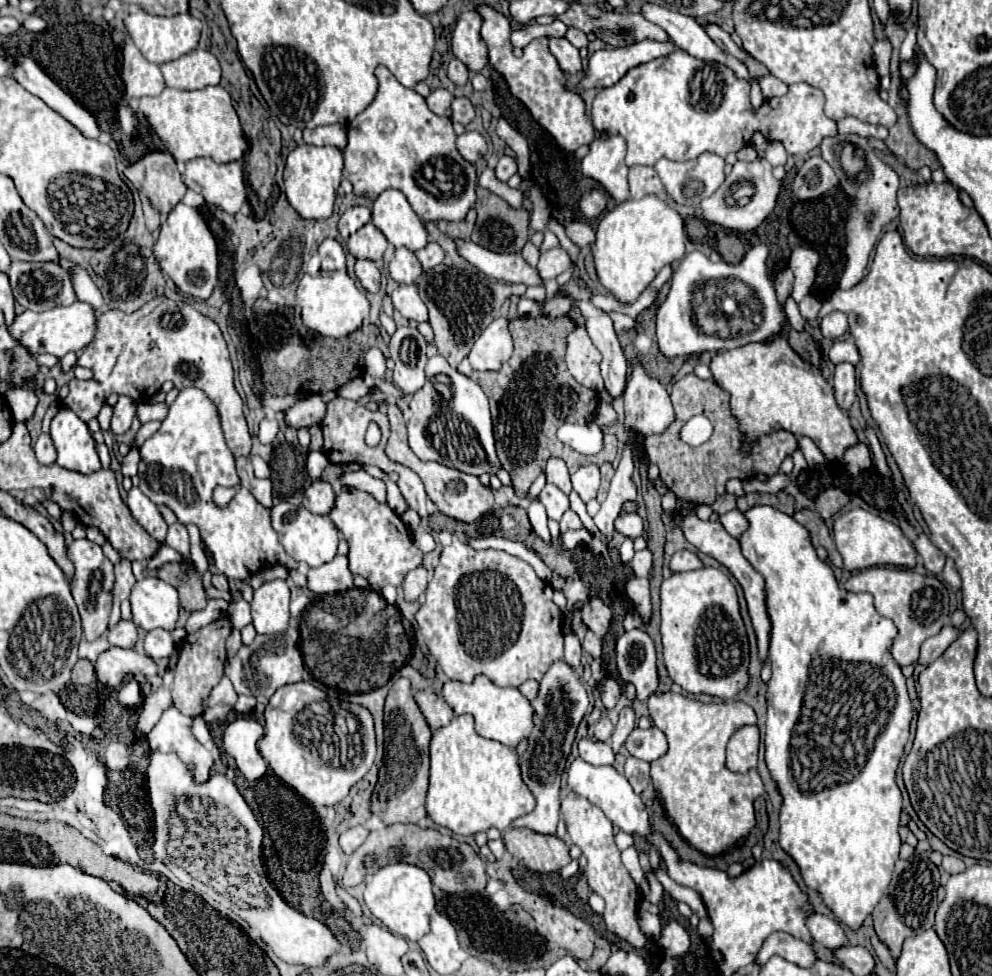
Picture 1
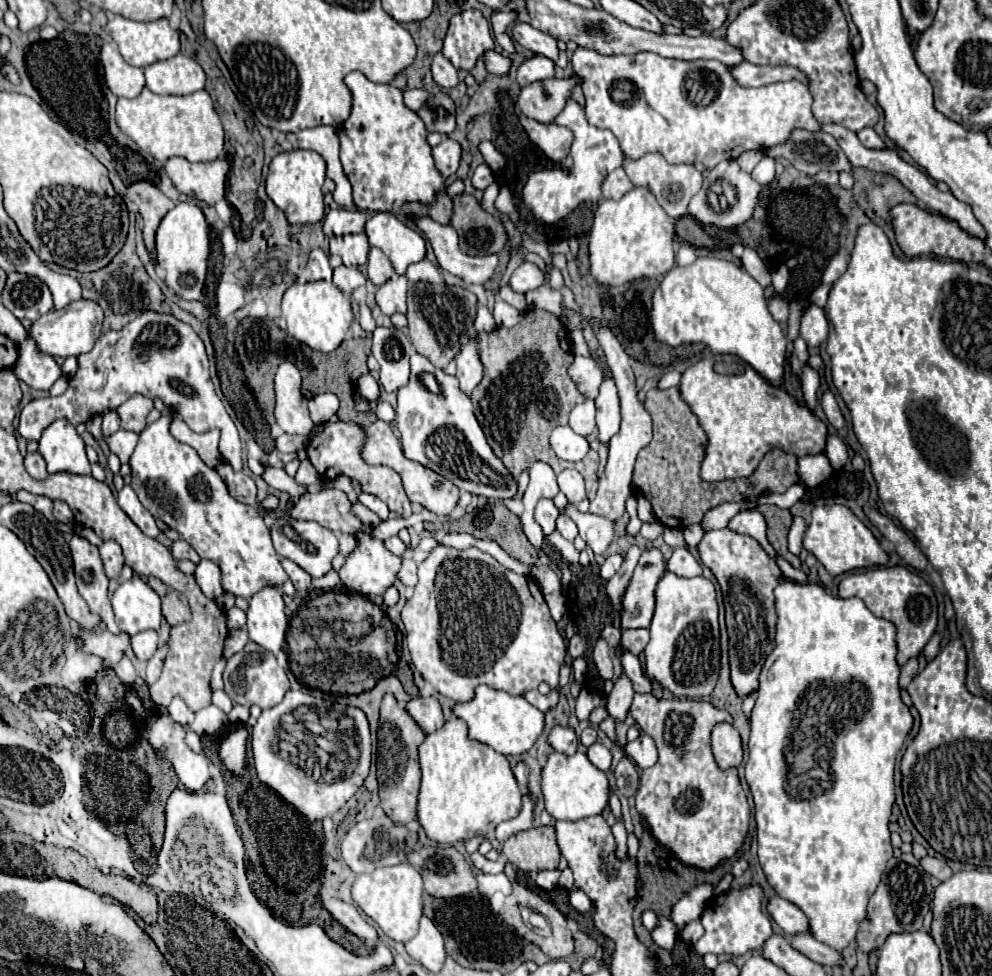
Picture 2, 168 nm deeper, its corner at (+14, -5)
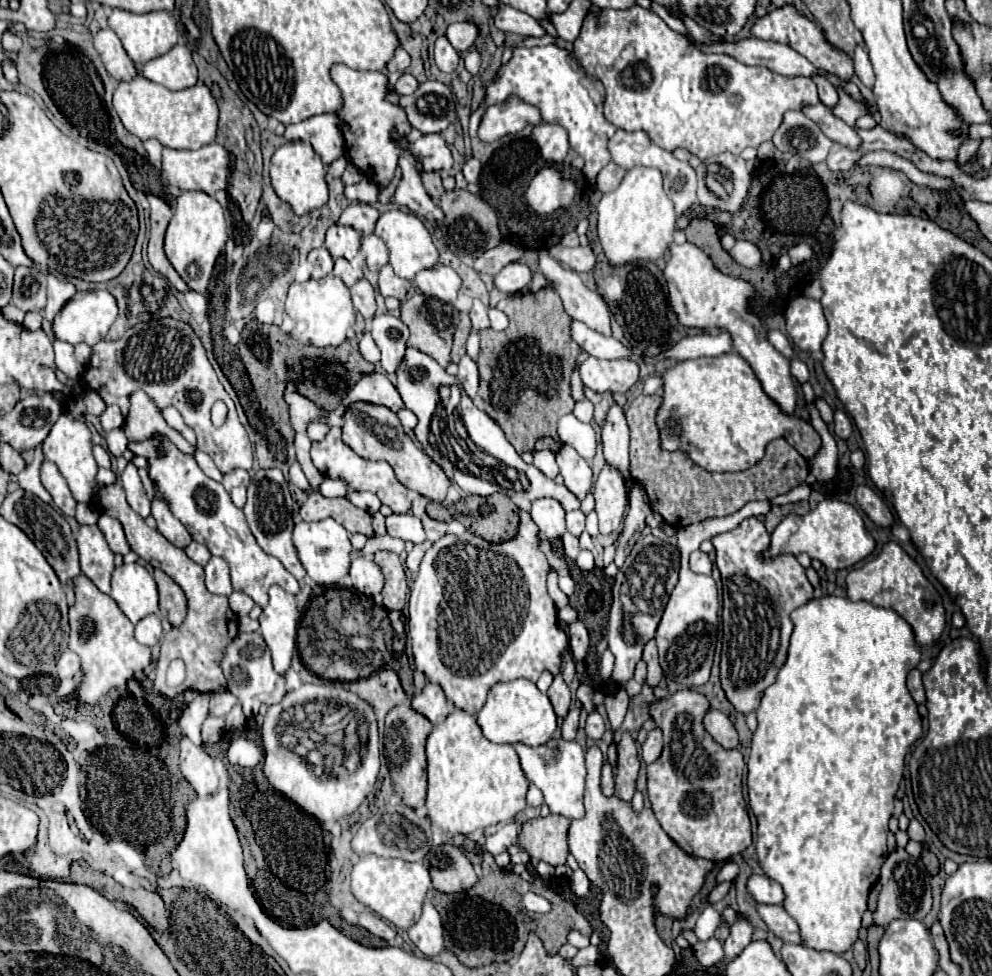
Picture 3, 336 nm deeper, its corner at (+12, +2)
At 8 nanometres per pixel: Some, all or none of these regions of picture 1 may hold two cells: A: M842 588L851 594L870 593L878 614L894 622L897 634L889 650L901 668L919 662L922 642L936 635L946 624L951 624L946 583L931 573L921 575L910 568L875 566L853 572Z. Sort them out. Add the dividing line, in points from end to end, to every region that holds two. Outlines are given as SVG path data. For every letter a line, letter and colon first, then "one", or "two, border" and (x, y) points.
A: one

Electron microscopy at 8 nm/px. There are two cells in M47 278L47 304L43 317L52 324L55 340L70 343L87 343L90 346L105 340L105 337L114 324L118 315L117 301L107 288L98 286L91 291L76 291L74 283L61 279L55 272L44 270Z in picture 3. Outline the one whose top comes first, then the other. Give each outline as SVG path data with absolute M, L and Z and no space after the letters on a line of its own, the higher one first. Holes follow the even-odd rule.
M44 270L47 278L47 304L43 311L43 317L52 322L63 305L76 294L76 286L67 279L61 279L55 272Z
M98 286L91 291L76 292L72 298L63 305L62 309L52 320L52 331L55 340L70 343L87 343L90 346L105 340L105 337L114 324L118 315L117 301L107 288Z

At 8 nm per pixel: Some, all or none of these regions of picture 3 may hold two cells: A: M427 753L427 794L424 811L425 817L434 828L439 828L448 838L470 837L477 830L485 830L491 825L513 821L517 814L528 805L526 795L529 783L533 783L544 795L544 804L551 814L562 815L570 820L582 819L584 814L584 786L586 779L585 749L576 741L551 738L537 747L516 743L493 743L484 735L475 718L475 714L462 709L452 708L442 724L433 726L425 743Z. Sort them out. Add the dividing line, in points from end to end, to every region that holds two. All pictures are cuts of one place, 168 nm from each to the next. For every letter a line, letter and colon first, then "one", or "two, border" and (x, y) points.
A: two, border (513, 746), (521, 770), (529, 782)

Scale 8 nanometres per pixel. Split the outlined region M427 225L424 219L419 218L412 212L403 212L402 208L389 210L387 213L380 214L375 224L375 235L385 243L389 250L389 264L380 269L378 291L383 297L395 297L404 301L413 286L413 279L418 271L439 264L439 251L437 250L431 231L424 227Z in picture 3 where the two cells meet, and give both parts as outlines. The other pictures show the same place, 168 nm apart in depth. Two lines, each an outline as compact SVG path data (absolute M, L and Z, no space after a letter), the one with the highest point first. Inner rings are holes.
M402 208L389 210L380 214L375 224L375 235L385 243L389 250L389 264L398 277L413 281L416 273L439 264L439 251L437 250L431 231L424 227L427 225L424 219L419 218L412 212L403 212Z
M390 264L384 265L380 269L377 282L378 291L383 297L395 297L401 301L404 301L410 287L413 286L413 281L398 277Z

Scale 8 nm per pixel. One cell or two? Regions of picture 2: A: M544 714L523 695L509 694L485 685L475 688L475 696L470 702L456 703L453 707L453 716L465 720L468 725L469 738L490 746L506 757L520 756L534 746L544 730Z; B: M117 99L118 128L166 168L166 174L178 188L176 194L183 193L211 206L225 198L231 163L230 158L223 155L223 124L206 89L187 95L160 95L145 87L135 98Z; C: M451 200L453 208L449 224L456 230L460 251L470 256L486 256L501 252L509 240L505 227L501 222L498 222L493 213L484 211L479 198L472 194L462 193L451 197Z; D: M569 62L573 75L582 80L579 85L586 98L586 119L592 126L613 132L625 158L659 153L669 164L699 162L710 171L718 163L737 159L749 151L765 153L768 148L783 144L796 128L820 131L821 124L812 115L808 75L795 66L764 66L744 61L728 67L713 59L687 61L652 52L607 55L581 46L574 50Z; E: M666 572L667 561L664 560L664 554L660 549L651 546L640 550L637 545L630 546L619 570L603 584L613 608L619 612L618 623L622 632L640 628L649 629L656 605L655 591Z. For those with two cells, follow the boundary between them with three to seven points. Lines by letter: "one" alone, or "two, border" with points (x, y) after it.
A: one
B: two, border (223, 155), (207, 161), (195, 162), (185, 157), (173, 156), (163, 165)
C: one
D: two, border (731, 67), (731, 75), (745, 87), (787, 79), (798, 80), (808, 85)
E: two, border (641, 550), (631, 577), (623, 591), (619, 611)

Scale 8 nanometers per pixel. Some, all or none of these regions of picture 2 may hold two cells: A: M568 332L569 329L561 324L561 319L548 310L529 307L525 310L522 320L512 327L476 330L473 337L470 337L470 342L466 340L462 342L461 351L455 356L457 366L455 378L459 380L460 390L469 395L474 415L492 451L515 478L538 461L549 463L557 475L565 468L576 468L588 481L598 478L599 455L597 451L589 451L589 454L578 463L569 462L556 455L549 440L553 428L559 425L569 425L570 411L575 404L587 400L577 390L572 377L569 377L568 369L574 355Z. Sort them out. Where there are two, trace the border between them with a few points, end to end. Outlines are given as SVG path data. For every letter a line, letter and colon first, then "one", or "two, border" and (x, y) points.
A: two, border (473, 336), (477, 343), (476, 349), (482, 367), (482, 376), (479, 383), (468, 394)

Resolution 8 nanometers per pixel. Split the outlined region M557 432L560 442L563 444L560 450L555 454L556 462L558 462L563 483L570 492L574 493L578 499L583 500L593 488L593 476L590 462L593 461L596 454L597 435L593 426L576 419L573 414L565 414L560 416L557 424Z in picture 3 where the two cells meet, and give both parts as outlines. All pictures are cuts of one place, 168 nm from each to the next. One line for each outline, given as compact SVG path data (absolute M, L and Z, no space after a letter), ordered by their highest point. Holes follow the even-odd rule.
M565 414L558 420L557 432L563 445L573 447L587 462L593 461L598 440L592 425Z
M563 445L555 454L563 483L578 499L583 500L593 488L593 476L590 463L578 455L569 445Z

